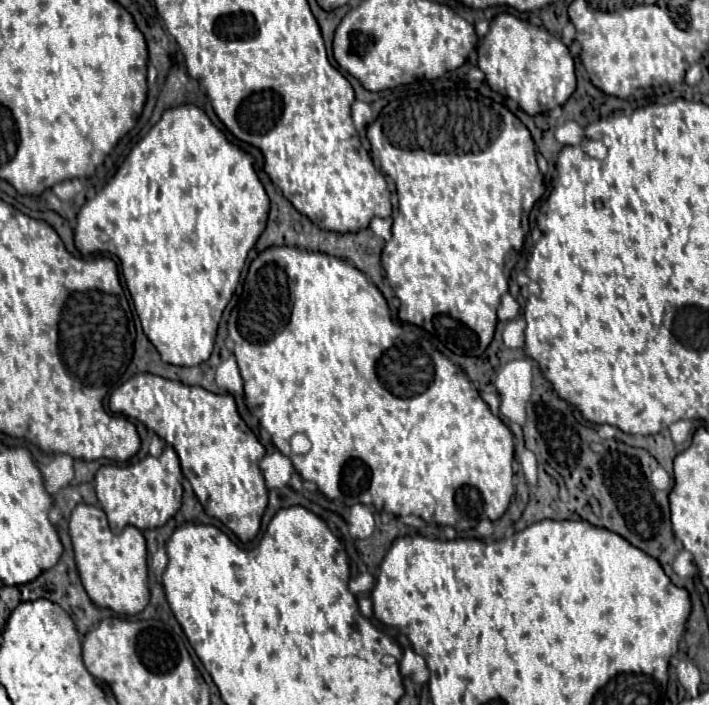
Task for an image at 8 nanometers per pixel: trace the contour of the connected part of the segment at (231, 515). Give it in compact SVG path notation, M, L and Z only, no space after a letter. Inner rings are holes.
M139 373L111 393L109 409L141 421L171 445L181 459L183 475L189 479L203 511L231 529L241 543L255 539L268 505L268 490L259 469L259 459L265 455L265 449L239 417L231 395L215 395L201 387Z

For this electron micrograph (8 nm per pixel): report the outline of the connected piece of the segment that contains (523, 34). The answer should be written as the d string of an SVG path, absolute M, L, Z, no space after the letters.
M509 13L491 21L489 33L477 45L477 67L497 93L513 99L527 115L545 113L563 105L575 91L575 65L563 41L543 27L535 27Z

